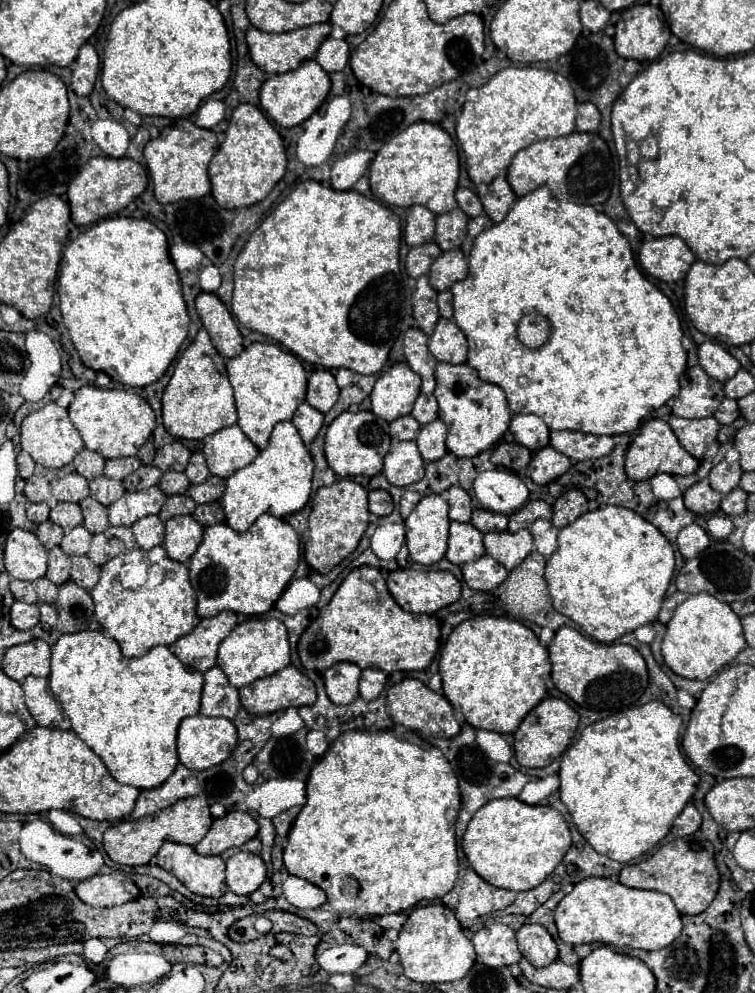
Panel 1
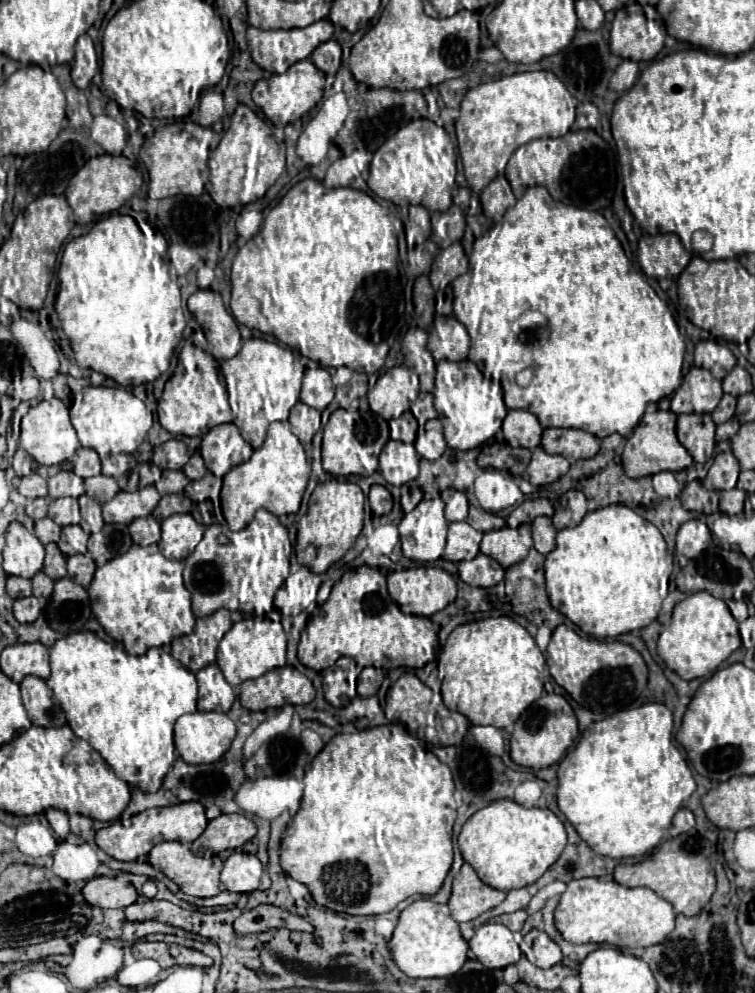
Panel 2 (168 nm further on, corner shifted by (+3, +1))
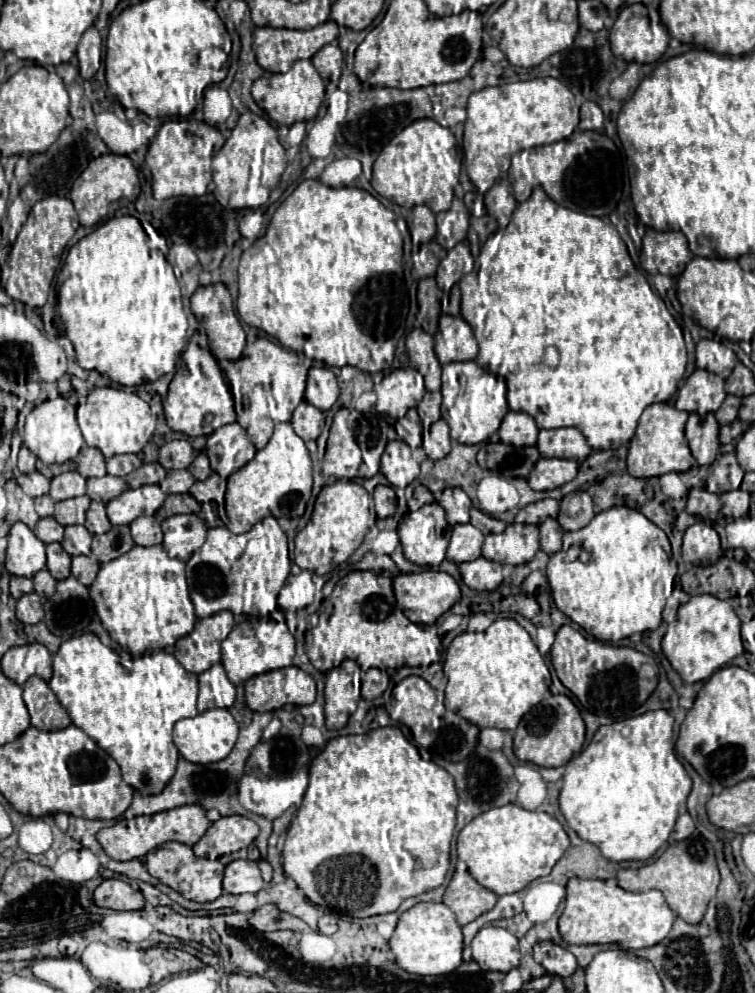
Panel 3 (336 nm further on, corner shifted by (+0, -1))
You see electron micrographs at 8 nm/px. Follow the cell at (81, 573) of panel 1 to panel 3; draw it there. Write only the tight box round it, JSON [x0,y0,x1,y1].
[71,556,101,586]

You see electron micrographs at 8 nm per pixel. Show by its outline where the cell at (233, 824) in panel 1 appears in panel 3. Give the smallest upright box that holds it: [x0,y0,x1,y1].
[193,816,259,858]

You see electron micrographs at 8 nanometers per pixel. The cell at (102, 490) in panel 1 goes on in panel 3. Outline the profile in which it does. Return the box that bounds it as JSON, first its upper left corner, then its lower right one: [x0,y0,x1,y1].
[87,476,127,504]

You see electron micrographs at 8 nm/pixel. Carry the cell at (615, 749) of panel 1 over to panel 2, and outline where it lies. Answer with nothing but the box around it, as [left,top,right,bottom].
[556,702,696,861]

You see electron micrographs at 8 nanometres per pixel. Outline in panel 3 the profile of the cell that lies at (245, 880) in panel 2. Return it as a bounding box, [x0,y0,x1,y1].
[223,860,265,894]

